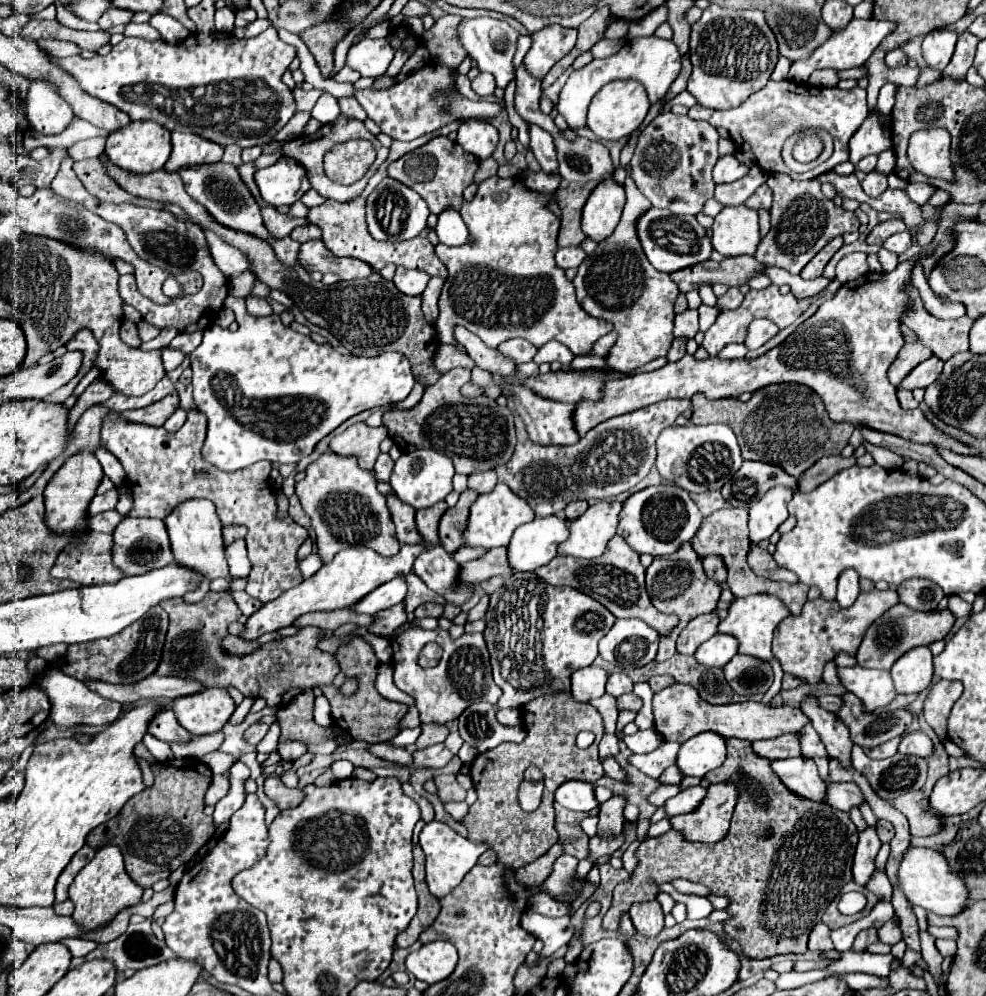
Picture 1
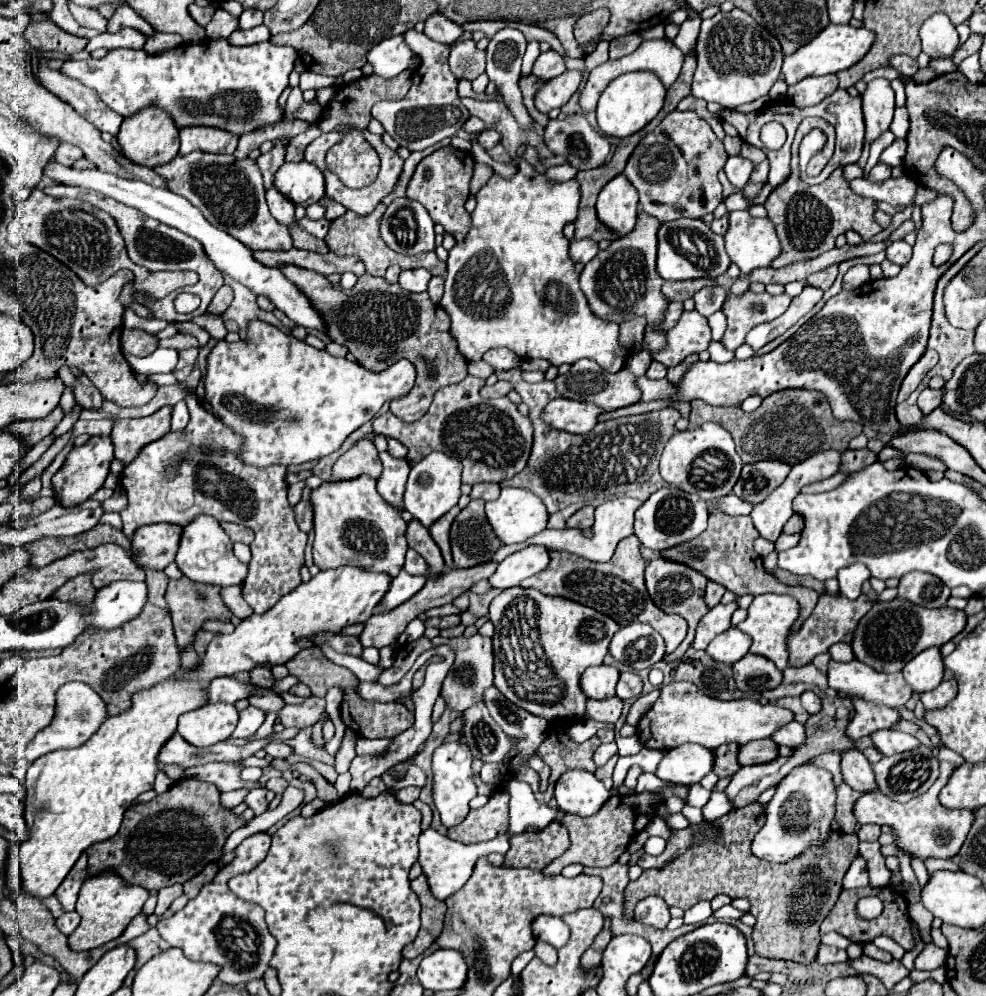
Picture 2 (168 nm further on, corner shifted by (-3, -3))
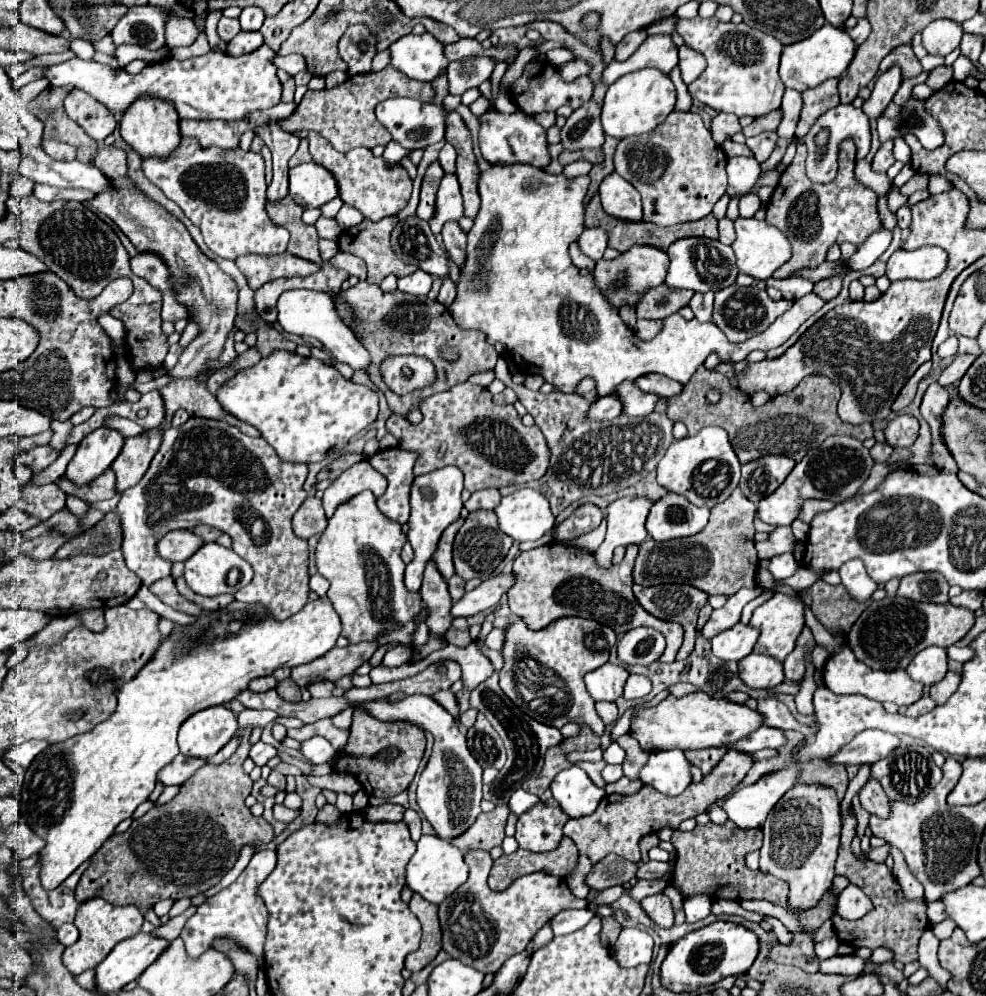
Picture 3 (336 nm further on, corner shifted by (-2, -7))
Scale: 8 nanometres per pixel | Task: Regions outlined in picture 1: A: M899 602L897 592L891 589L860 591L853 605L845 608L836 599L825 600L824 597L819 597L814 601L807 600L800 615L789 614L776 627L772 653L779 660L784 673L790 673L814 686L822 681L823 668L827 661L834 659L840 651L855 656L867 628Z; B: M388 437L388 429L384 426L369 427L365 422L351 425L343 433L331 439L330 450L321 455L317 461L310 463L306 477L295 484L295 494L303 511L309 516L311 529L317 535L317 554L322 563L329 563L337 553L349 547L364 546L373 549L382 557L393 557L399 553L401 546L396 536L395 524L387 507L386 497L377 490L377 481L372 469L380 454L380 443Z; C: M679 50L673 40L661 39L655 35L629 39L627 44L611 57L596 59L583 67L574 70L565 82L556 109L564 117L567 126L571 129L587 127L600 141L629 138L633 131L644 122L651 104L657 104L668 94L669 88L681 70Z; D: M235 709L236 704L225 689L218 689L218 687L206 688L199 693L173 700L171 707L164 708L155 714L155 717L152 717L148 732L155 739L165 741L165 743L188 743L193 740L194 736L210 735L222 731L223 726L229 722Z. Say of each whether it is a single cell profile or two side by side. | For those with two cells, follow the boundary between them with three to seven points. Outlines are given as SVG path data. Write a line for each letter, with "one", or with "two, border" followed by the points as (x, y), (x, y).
A: one
B: two, border (330, 449), (332, 452), (343, 456), (353, 456), (363, 469), (371, 471)
C: two, border (651, 103), (638, 81), (614, 79), (607, 82), (590, 100), (586, 124)
D: two, border (169, 707), (174, 713), (176, 720), (193, 736)

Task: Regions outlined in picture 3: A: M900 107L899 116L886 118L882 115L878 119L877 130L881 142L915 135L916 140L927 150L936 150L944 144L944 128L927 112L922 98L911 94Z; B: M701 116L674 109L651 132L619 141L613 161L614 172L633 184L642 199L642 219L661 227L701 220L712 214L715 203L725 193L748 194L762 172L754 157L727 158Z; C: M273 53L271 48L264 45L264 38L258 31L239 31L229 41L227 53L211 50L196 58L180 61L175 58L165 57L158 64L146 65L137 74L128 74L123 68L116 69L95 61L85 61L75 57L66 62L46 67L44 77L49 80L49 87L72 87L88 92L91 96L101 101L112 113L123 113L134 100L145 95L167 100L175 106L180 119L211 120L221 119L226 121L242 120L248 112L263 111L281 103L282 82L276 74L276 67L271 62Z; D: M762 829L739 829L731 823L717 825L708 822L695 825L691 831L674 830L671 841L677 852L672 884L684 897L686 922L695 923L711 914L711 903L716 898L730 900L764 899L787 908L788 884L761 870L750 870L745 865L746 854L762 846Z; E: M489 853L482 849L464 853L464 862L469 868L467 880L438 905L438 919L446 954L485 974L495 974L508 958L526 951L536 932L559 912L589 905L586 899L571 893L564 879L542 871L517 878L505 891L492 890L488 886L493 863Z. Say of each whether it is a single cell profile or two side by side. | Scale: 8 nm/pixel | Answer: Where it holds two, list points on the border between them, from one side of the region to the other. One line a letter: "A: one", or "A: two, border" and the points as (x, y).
A: one
B: two, border (728, 159), (725, 164), (727, 175), (726, 192)
C: two, border (263, 45), (248, 53), (237, 56), (227, 53)
D: two, border (684, 897), (694, 893), (706, 893), (712, 899)
E: one

